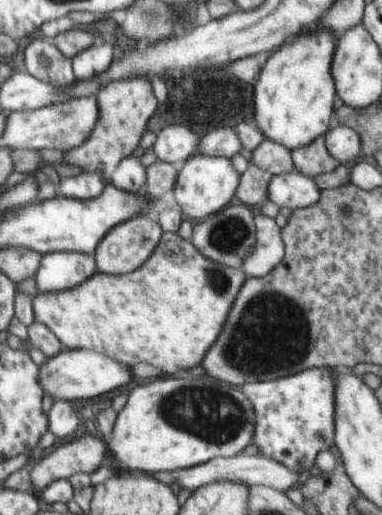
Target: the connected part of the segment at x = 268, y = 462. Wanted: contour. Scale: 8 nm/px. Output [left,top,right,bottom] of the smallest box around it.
[151,454,301,493]

